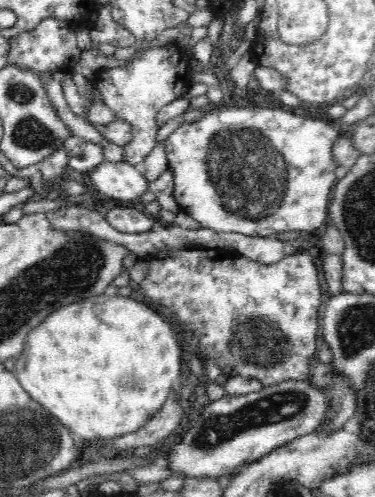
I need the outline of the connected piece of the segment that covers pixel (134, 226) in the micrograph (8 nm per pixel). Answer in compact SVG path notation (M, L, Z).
M116 205L107 211L105 219L120 233L141 234L152 231L157 222L157 218L146 212L138 211L135 208Z

